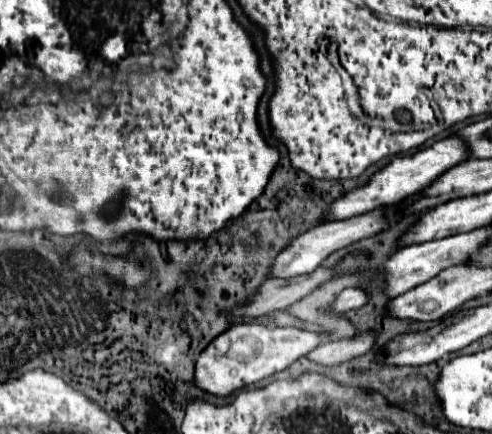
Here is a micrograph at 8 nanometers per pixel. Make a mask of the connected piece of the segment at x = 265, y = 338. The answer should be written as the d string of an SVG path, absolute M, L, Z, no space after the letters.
M259 323L233 325L221 333L213 343L199 355L195 365L195 385L211 395L227 397L247 385L253 385L273 373L287 369L293 361L307 355L311 349L327 341L327 333L309 333L301 329L267 327Z

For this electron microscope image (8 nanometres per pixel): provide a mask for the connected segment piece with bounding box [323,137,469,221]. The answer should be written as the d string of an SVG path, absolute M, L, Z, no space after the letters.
M447 137L443 141L437 141L433 147L421 149L421 151L417 151L413 155L395 157L391 163L387 163L375 175L371 175L361 187L355 187L349 193L337 197L337 201L333 201L333 205L329 207L327 217L323 221L343 221L347 217L369 213L369 211L373 211L373 209L377 209L381 205L393 205L393 203L409 197L409 195L413 195L415 191L423 191L441 173L445 173L447 169L451 169L453 165L457 165L457 163L461 163L465 159L469 159L467 147L457 137Z

